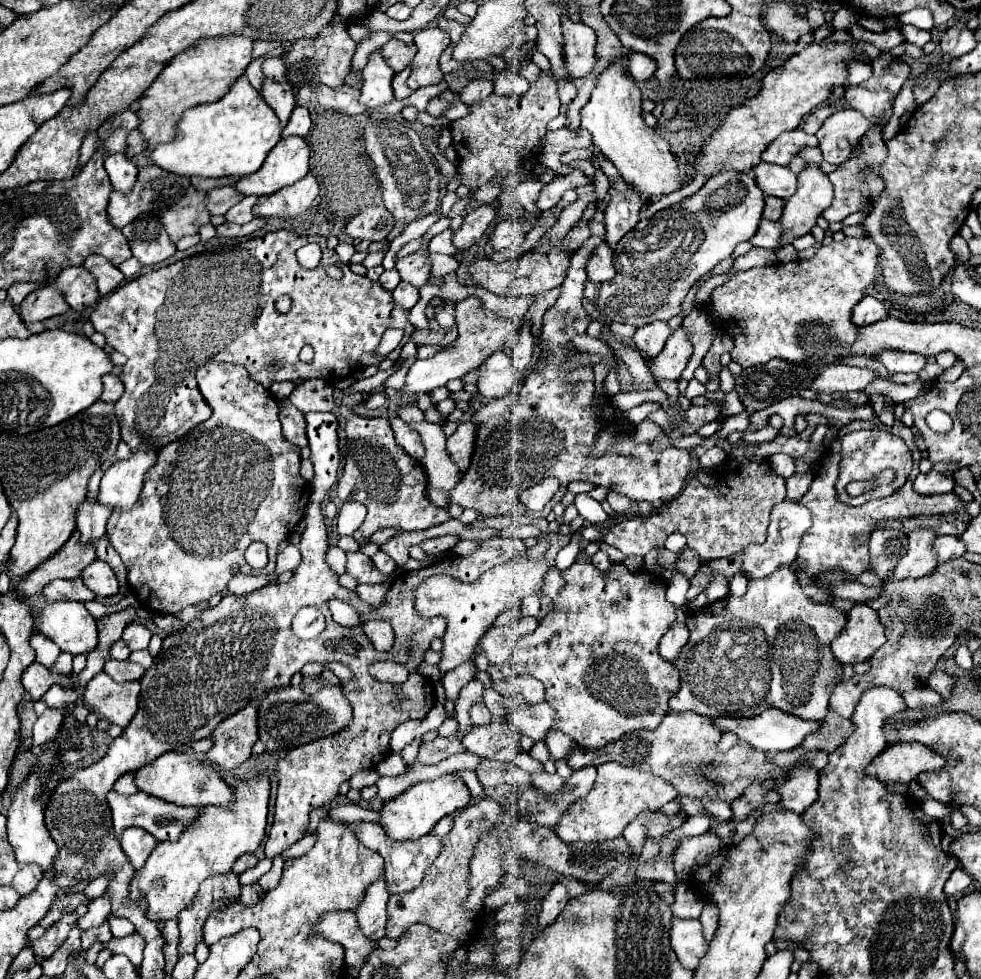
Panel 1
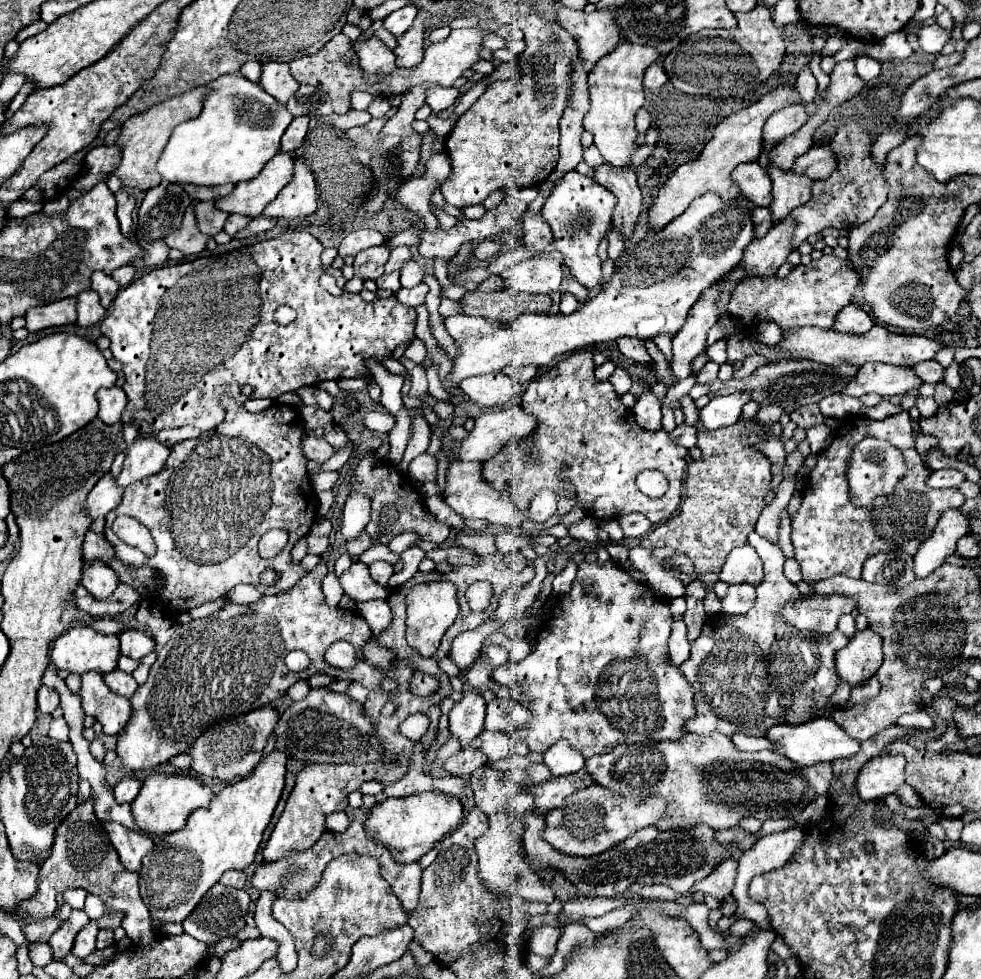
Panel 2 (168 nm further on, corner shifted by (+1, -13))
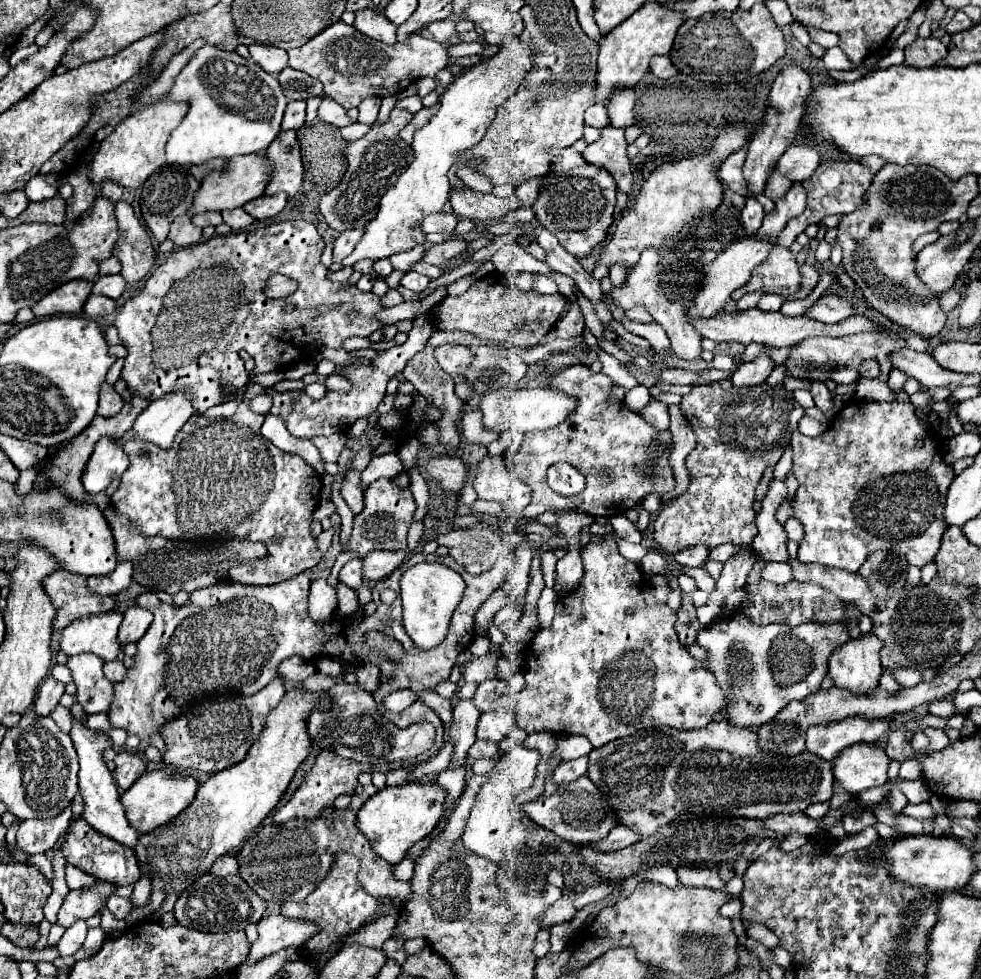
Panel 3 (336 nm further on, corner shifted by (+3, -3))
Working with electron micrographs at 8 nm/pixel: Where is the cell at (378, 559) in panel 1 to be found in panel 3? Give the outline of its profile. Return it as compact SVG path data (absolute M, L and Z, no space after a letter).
M374 550L374 552L366 554L362 558L362 562L364 562L364 578L368 578L368 582L384 580L386 576L390 576L406 560L406 556L408 556L406 550L400 550L400 552Z

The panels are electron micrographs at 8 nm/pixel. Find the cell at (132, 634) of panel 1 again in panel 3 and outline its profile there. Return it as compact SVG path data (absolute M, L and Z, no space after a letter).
M132 606L124 612L124 620L120 624L120 634L118 634L118 642L122 646L130 644L130 642L138 642L146 630L150 628L152 624L152 614L144 608L138 608L138 606Z

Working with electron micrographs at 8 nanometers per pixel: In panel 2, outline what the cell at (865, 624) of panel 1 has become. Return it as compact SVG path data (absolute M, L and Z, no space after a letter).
M870 628L856 632L846 648L836 654L836 672L848 686L860 686L882 666L882 638Z

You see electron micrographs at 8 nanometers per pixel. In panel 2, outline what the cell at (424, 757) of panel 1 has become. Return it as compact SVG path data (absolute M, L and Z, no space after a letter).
M466 748L448 760L444 764L444 770L448 770L450 774L456 774L456 776L470 776L476 768L482 768L486 764L488 764L488 760L486 760L484 752L478 752L474 748Z

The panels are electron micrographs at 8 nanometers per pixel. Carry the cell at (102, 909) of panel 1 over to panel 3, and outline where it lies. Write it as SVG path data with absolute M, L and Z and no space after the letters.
M84 920L74 922L74 924L64 932L64 936L60 938L60 942L56 944L58 950L60 950L60 956L70 956L70 954L74 954L74 952L84 944L86 930L88 930L88 926L86 926Z

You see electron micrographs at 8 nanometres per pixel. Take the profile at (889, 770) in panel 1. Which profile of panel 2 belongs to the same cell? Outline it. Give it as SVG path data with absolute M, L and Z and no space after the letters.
M878 754L868 760L856 778L856 792L862 800L882 800L888 794L894 794L904 782L906 760L902 756Z

